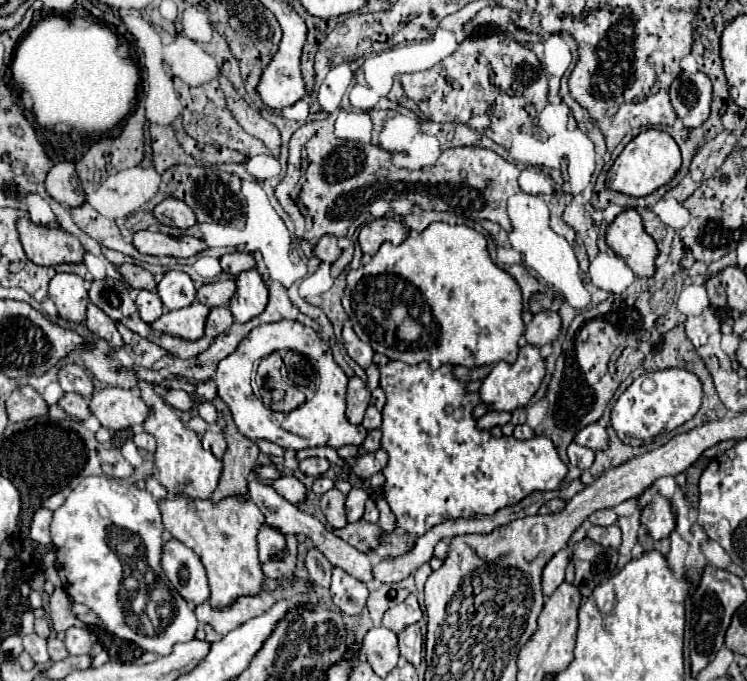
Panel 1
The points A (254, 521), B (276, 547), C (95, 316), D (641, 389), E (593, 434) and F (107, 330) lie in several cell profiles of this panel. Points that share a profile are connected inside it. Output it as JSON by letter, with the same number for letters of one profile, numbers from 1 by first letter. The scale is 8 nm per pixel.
{"A":1,"B":2,"C":3,"D":4,"E":5,"F":3}

